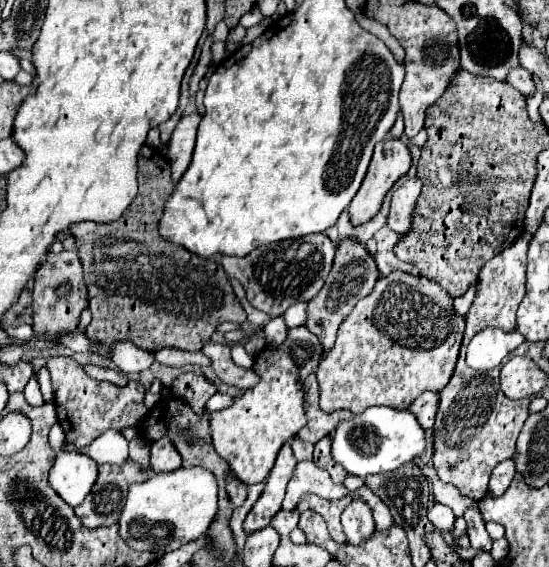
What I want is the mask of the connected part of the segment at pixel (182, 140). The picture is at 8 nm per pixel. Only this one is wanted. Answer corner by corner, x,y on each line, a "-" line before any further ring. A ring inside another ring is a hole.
200,113
184,115
172,133
172,139
168,143
168,159
170,159
174,183
178,183
178,179
184,175
184,171
190,165
194,143
196,143
196,129
200,121
202,121

